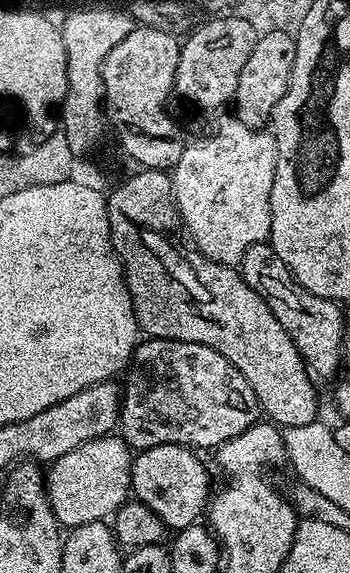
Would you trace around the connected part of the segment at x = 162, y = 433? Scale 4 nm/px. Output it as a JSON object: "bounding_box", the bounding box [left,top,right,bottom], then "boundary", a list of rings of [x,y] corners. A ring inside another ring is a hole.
{"bounding_box":[118,337,262,451],"boundary":[[[161,337],[144,339],[132,352],[127,373],[128,378],[122,381],[118,433],[133,450],[159,445],[187,445],[197,451],[212,451],[242,435],[242,431],[261,420],[262,410],[250,383],[246,383],[246,375],[242,375],[242,371],[238,371],[226,355],[218,355],[214,347],[206,347],[202,343],[167,341]]]}

